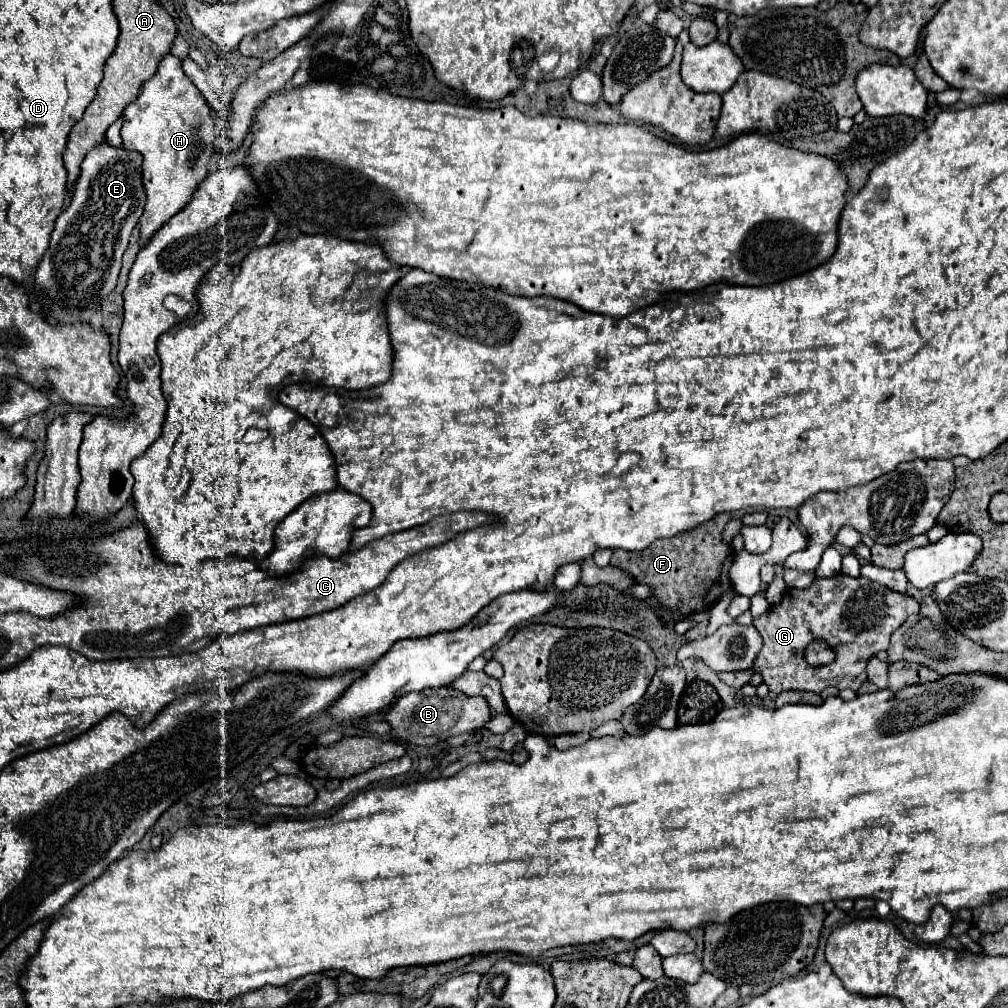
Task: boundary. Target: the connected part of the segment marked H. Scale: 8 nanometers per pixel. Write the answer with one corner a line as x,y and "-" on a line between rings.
173,54
163,56
157,74
143,84
141,94
125,108
123,116
123,146
143,152
143,184
147,188
147,208
143,212
139,240
143,248
171,216
191,202
195,190
207,176
215,152
215,126
205,98
185,76
181,60

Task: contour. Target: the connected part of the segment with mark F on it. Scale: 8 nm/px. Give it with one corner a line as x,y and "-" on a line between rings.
729,514
713,516
711,520
699,524
693,530
681,532
667,540
655,540
643,552
623,552
613,550
611,564
629,572
641,584
649,584
655,590
655,598
661,606
671,610
679,610
681,614
699,612
709,608
723,592
731,588
729,582
729,566
733,562
733,554
729,546
721,542
721,530
729,522

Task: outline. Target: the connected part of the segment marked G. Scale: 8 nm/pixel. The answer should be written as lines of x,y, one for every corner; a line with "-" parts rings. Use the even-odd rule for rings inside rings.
835,574
833,578
815,578
807,590
795,590
795,588
787,590
779,606
771,608
761,618
753,620
755,628
763,636
763,648
759,656
755,658
753,670
763,676
763,682
769,686
773,694
779,694
785,690
805,690
805,692
821,694
821,690
827,686
835,686
837,690
845,690
845,688
859,690
859,686
867,680
865,662
871,656
875,656
879,650
887,650
891,634
913,614
919,614
919,600
909,596
907,592
903,594
903,592
889,590
863,576
853,578
847,574
-
815,638
823,638
825,642
829,642
829,646
835,648
837,658
831,664
825,664
819,668
805,664
803,660
805,646

